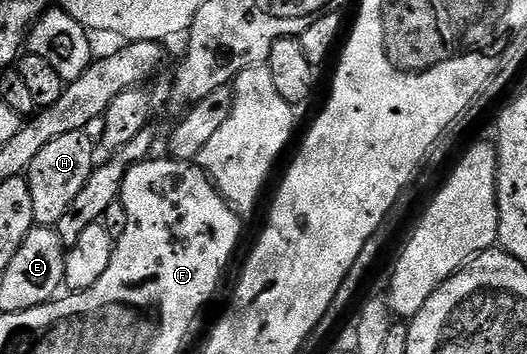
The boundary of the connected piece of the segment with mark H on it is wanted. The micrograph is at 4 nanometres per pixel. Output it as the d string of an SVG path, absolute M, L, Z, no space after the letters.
M79 130L66 132L66 136L58 136L58 140L50 140L50 144L46 144L46 148L34 156L34 164L30 164L26 177L34 204L36 225L54 228L58 220L62 220L66 208L70 208L70 203L76 199L78 192L82 192L86 180L90 180L92 167L98 162L96 150L98 151L98 146L94 139Z

